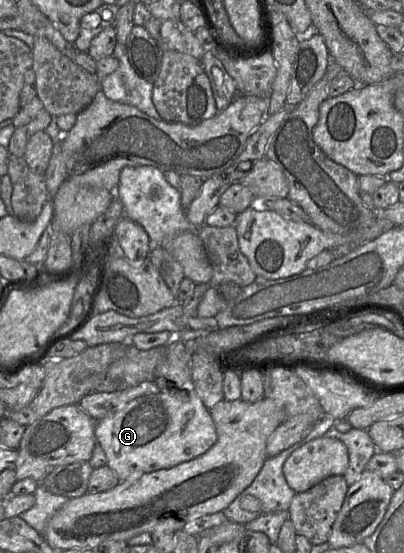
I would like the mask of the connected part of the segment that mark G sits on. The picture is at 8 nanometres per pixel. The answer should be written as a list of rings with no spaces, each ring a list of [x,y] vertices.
[[[176,387],[137,397],[112,416],[96,421],[95,436],[106,454],[107,465],[120,481],[195,459],[218,440],[211,412],[196,390]]]

